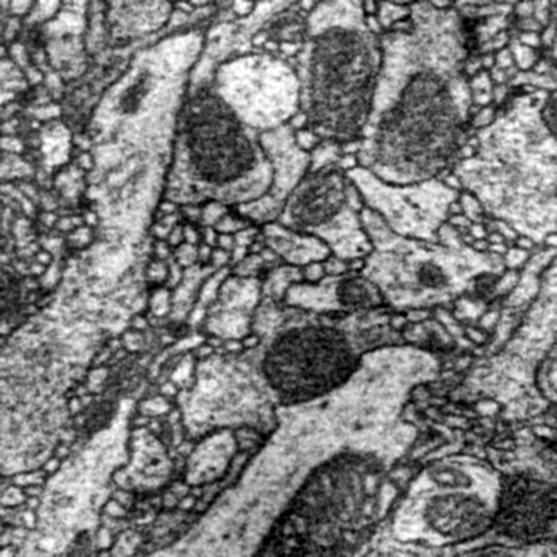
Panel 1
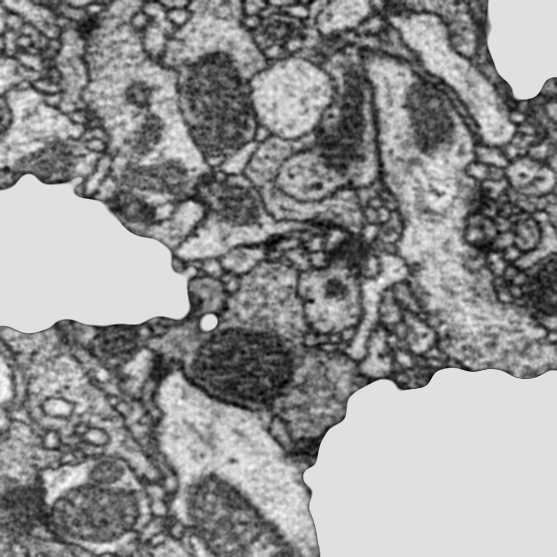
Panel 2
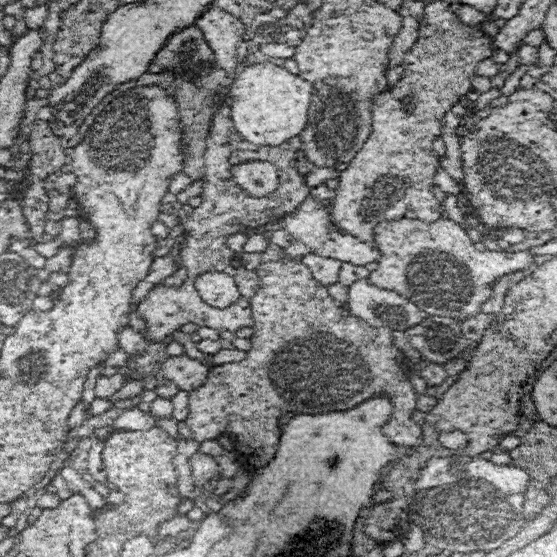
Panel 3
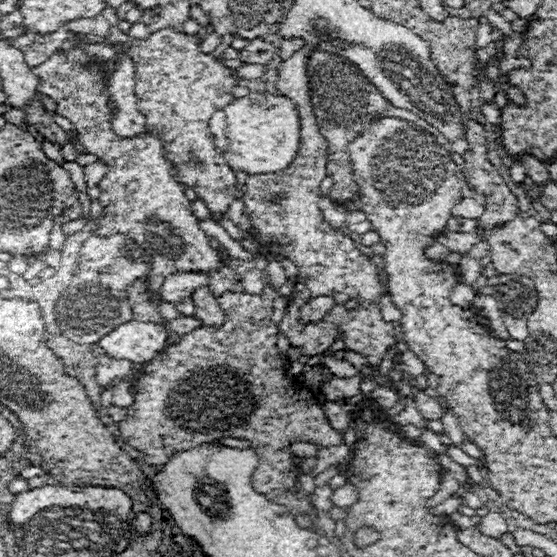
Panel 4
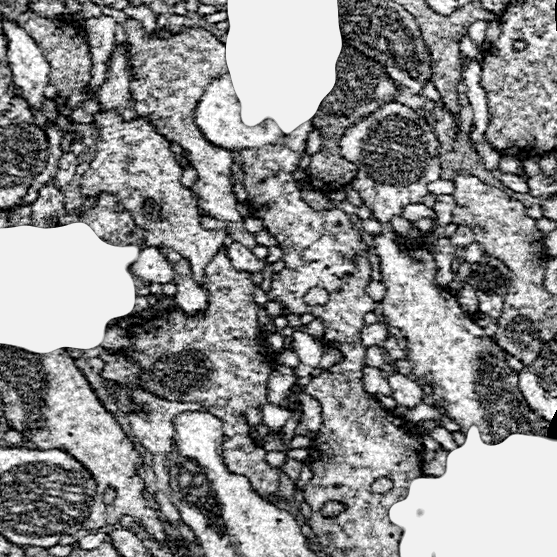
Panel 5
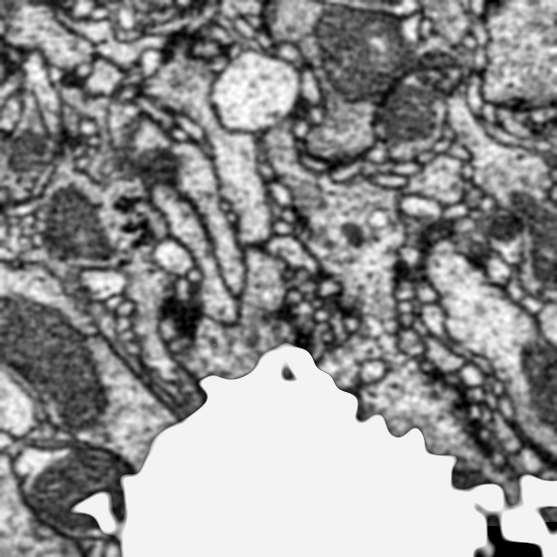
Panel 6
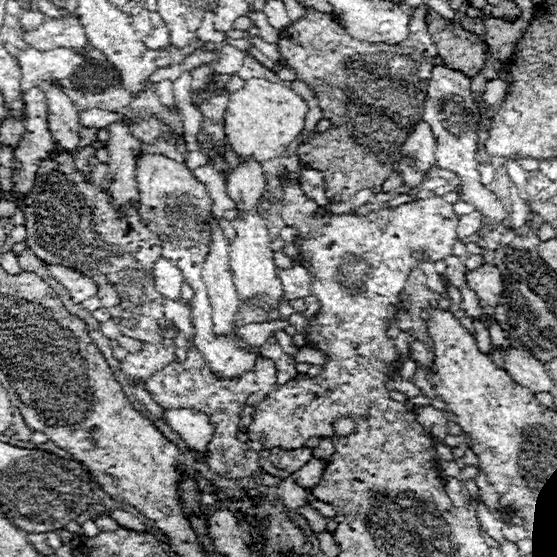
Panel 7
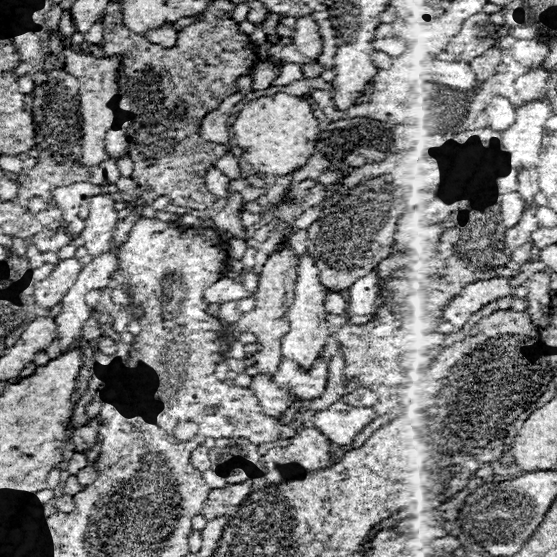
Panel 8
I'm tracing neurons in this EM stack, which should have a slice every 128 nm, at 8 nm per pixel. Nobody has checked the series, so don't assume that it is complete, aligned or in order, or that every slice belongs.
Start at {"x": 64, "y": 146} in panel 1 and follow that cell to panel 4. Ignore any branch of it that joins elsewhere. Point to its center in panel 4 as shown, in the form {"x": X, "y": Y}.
{"x": 399, "y": 62}

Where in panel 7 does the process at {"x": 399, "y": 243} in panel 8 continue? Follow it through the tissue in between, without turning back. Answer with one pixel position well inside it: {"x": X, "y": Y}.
{"x": 123, "y": 148}

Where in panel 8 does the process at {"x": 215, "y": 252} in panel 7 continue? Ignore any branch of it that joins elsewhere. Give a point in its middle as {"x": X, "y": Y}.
{"x": 307, "y": 331}

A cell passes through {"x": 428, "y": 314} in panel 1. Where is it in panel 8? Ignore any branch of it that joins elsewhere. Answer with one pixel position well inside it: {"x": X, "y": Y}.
{"x": 476, "y": 295}

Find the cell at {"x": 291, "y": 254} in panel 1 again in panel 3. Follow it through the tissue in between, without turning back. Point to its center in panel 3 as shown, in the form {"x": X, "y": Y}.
{"x": 325, "y": 270}

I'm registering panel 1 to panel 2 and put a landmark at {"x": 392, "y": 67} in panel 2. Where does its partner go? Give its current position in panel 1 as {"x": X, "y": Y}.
{"x": 164, "y": 67}

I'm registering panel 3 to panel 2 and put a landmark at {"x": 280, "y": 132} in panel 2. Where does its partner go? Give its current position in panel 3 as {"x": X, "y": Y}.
{"x": 276, "y": 132}

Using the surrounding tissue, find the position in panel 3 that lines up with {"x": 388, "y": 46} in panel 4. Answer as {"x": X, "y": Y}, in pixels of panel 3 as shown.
{"x": 139, "y": 26}

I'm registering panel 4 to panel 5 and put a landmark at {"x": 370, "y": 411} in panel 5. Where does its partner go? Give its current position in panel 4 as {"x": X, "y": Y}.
{"x": 395, "y": 436}

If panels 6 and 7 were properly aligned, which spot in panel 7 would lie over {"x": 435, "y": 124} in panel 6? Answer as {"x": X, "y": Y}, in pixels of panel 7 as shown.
{"x": 442, "y": 167}

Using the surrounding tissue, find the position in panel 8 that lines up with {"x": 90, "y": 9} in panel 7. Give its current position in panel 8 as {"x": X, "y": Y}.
{"x": 446, "y": 37}

